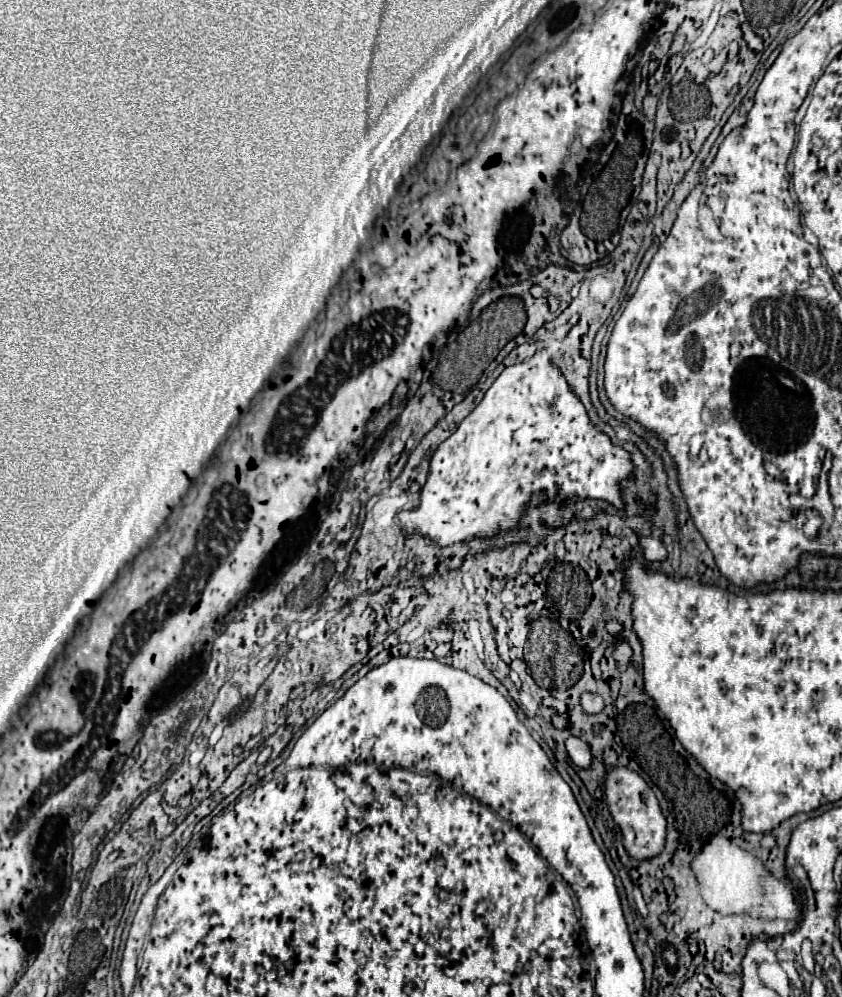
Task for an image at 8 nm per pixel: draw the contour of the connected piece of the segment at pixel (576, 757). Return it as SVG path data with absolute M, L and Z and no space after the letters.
M568 737L566 749L568 749L568 755L574 761L574 765L578 765L582 769L590 769L592 751L590 751L590 745L586 741L582 741L580 737Z

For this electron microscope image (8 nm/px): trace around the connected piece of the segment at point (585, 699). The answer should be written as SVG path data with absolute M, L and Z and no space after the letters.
M584 693L580 697L580 703L582 703L582 707L584 707L586 713L600 713L604 709L604 701L596 693Z

